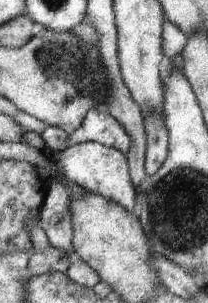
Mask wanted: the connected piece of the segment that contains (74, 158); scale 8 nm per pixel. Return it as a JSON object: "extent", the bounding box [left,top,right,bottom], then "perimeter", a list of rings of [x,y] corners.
{"extent":[54,141,136,213],"perimeter":[[[85,141],[60,151],[60,158],[54,163],[67,180],[82,186],[89,193],[100,194],[103,198],[119,204],[128,213],[136,213],[136,192],[130,179],[128,158],[123,156],[120,150],[93,141]]]}

